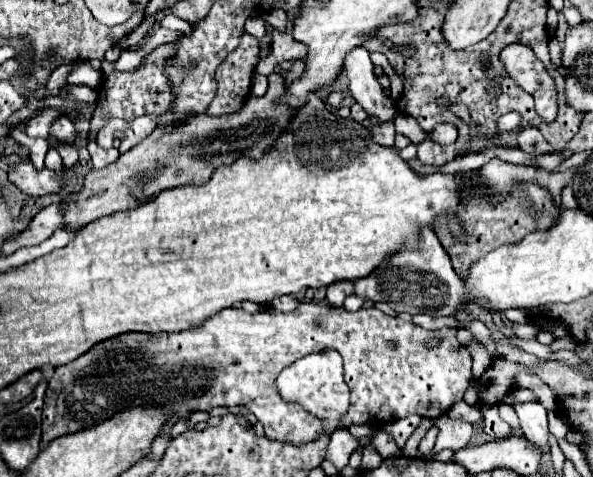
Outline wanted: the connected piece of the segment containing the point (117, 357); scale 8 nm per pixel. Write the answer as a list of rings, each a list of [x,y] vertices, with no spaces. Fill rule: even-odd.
[[[301,303],[291,313],[281,313],[277,309],[267,309],[261,313],[245,313],[243,309],[223,309],[217,311],[207,323],[199,327],[191,327],[179,333],[159,333],[159,335],[147,335],[147,333],[127,333],[119,335],[115,339],[107,339],[103,343],[97,343],[93,349],[89,349],[85,355],[77,357],[75,361],[67,365],[59,365],[47,383],[45,393],[45,407],[43,407],[43,445],[49,445],[53,439],[77,433],[85,427],[93,427],[109,417],[113,417],[117,411],[123,411],[131,405],[165,405],[171,407],[177,417],[183,417],[191,411],[209,411],[217,405],[221,407],[235,407],[243,405],[263,423],[265,435],[269,439],[285,441],[285,443],[307,443],[319,437],[321,423],[308,411],[295,403],[285,403],[281,395],[277,393],[275,379],[277,375],[295,363],[297,359],[323,351],[327,347],[337,349],[343,357],[345,365],[345,383],[351,389],[351,407],[347,415],[343,417],[343,427],[349,427],[353,423],[369,423],[375,425],[377,417],[377,429],[383,429],[389,421],[407,417],[407,415],[421,415],[429,419],[437,419],[451,409],[453,403],[463,401],[463,393],[467,391],[469,383],[475,383],[479,389],[479,401],[485,405],[497,405],[503,395],[507,395],[515,385],[515,373],[517,369],[525,367],[521,363],[513,363],[507,359],[493,359],[491,367],[483,373],[479,381],[471,375],[471,355],[465,345],[461,345],[455,337],[457,329],[443,327],[437,331],[421,329],[419,325],[411,321],[401,321],[395,317],[385,315],[383,311],[369,307],[359,309],[355,313],[345,311],[343,307],[331,307],[331,305],[319,305],[319,303]],[[439,339],[439,347],[427,349],[425,341]],[[387,341],[395,341],[397,347],[391,349]]]

